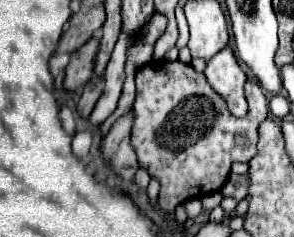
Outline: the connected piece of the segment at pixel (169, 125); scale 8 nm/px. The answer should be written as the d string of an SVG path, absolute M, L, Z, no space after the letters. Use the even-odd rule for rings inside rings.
M151 61L149 65L143 65L137 69L135 75L137 81L137 99L133 105L135 111L135 123L131 133L131 143L137 151L139 165L149 171L149 175L157 177L161 183L159 193L159 207L165 211L173 211L179 203L185 203L193 197L205 197L213 191L219 191L229 175L229 167L233 161L251 161L257 153L257 127L263 119L269 115L269 101L263 95L261 85L257 85L257 79L247 79L245 83L245 97L249 103L249 111L245 117L233 117L225 105L225 99L215 93L215 89L207 83L205 75L195 71L191 65L183 61ZM243 133L249 137L249 147L237 147L235 135Z

